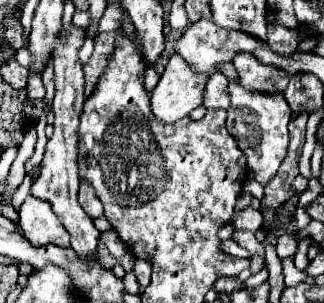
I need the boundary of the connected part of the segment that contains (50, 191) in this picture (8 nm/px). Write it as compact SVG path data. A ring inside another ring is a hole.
M72 26L66 34L58 36L54 46L54 82L56 82L56 96L52 100L52 114L54 114L54 134L46 144L46 154L42 160L42 170L38 180L32 186L32 194L52 202L52 210L62 218L62 224L70 232L70 244L82 262L94 260L94 250L100 232L92 224L92 218L82 210L78 204L78 118L84 106L84 72L78 58L78 50L82 48L86 32L82 28Z

